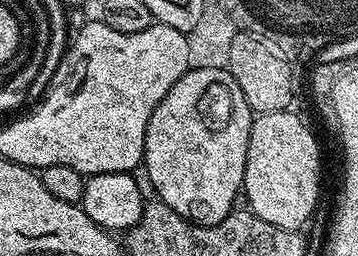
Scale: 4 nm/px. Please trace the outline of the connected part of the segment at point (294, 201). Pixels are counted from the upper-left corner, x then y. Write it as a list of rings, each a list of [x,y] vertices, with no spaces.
[[[293,111],[258,113],[251,127],[251,139],[247,143],[247,163],[245,164],[245,184],[243,197],[246,197],[250,213],[259,215],[267,223],[284,229],[300,230],[300,225],[309,221],[309,216],[317,209],[317,196],[321,193],[321,149],[317,137],[293,114]]]

